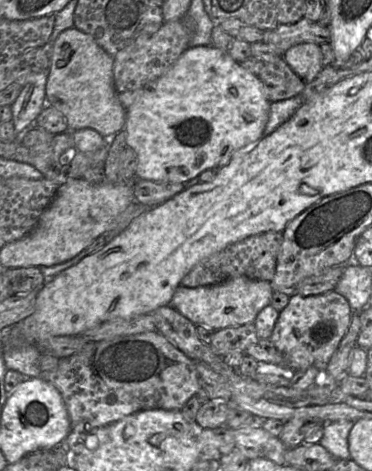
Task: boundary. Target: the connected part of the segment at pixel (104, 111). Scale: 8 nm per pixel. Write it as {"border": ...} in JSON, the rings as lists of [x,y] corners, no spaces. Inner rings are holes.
{"border":[[[75,27],[62,31],[52,45],[45,93],[47,106],[63,114],[69,131],[90,128],[108,140],[124,129],[125,108],[114,87],[113,57]]]}

